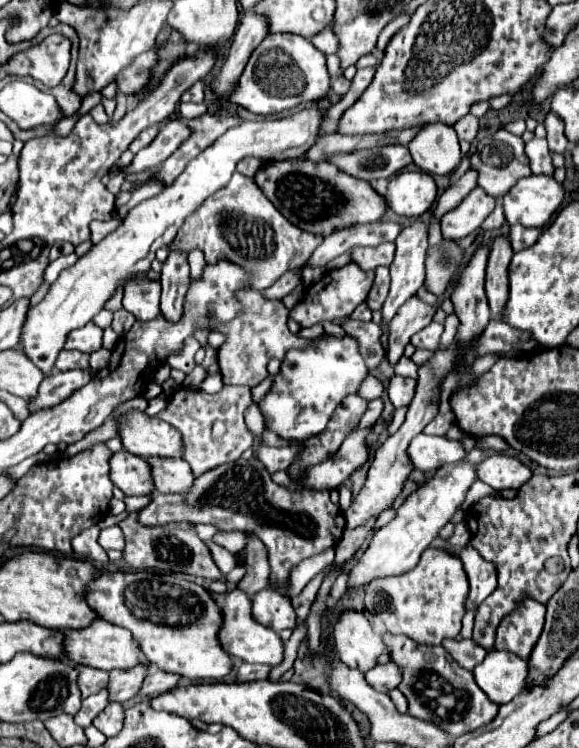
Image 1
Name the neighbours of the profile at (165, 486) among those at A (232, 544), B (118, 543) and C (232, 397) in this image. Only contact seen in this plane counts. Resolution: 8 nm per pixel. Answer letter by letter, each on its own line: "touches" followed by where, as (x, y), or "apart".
A: apart
B: apart
C: touches (190, 466)

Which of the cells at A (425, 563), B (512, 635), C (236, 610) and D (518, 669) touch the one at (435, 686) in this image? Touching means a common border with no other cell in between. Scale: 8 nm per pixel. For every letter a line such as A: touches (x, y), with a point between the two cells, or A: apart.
A: touches (412, 638)
B: apart
C: apart
D: touches (482, 690)

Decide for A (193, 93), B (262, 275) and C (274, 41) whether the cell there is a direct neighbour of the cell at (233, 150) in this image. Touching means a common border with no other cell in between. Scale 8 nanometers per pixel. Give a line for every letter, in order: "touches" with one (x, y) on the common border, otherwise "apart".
A: apart
B: touches (198, 206)
C: touches (286, 112)

